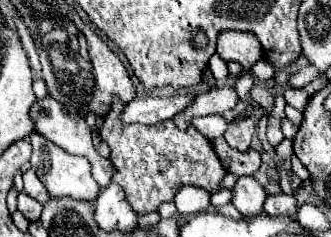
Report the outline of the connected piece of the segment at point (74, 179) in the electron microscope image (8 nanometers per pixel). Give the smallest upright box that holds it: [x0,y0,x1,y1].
[29,134,99,202]

